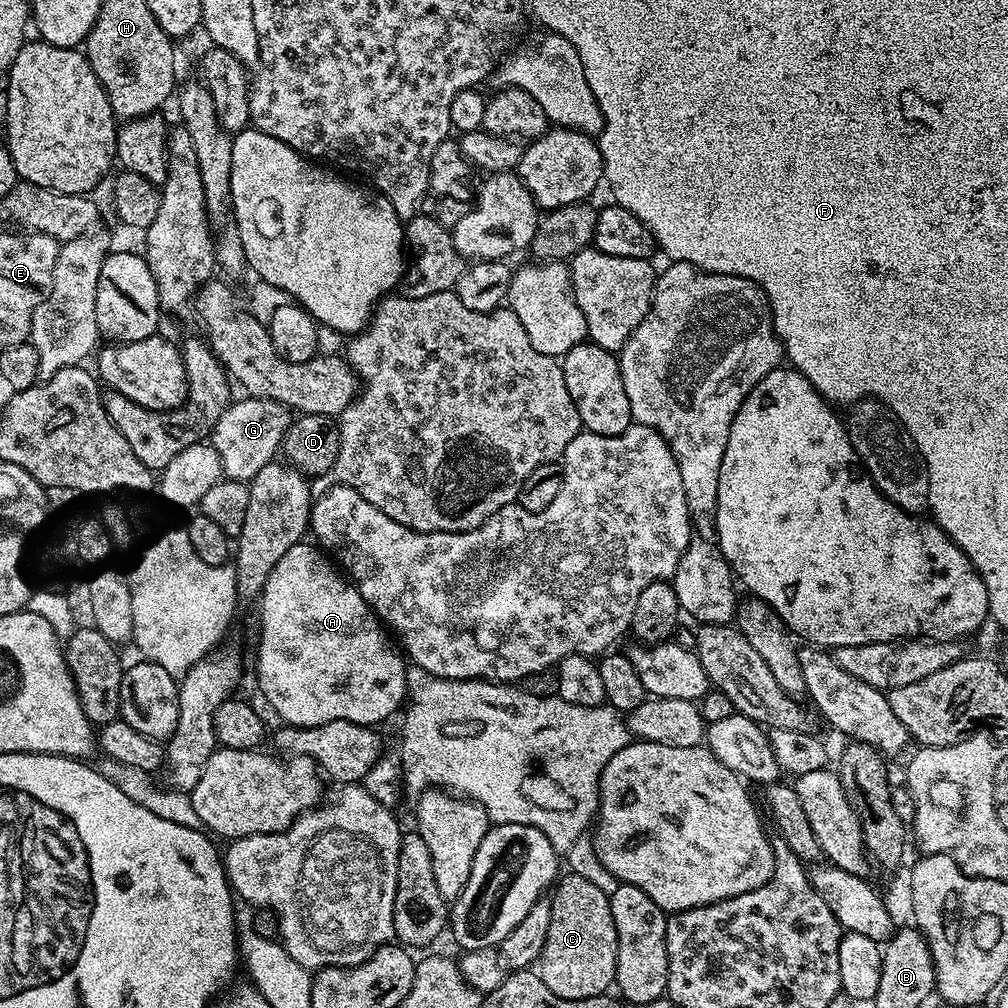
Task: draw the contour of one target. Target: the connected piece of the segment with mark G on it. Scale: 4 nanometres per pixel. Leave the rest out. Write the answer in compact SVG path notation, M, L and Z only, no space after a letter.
M249 396L242 398L233 401L223 412L212 428L210 443L220 456L223 475L230 480L249 483L258 470L273 463L277 457L283 445L284 434L292 425L294 414L290 408L272 399Z

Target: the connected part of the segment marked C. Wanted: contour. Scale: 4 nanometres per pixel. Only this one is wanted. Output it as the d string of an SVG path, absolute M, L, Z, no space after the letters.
M573 874L566 876L555 885L550 896L550 931L538 961L538 975L558 998L594 998L608 992L616 978L618 934L614 914L610 914L609 895L598 886L586 878Z

